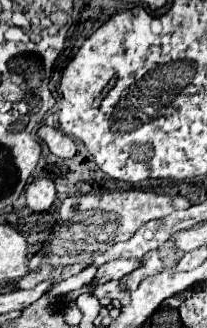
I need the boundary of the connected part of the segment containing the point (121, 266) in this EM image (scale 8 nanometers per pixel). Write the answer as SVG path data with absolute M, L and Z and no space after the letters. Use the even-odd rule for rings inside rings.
M113 259L109 263L103 263L97 271L97 277L93 279L93 285L99 285L99 283L107 283L111 279L121 279L125 277L127 273L131 273L133 269L141 267L141 259Z

